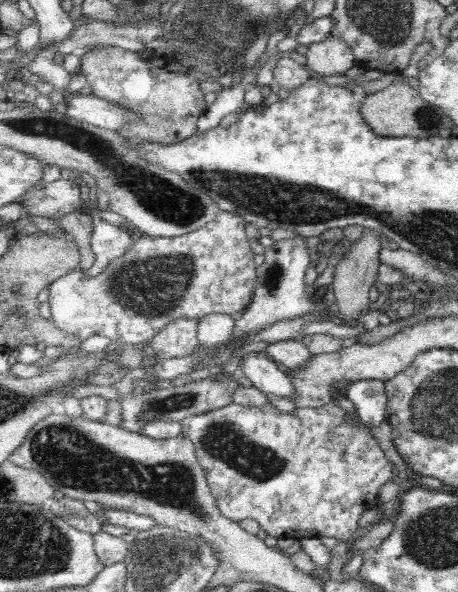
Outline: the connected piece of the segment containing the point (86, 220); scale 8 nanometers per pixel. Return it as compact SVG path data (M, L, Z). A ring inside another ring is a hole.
M83 210L74 211L62 219L58 219L57 223L62 230L69 233L69 238L77 243L77 248L81 254L80 268L88 270L95 263L95 254L91 249L91 237L94 231L94 218Z

